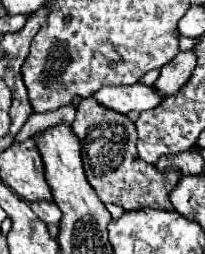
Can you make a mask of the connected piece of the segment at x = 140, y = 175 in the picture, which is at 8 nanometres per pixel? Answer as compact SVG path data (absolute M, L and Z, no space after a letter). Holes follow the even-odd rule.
M84 98L78 104L78 114L76 120L72 122L72 130L82 142L82 162L86 178L104 204L118 204L124 210L140 208L174 210L168 196L176 182L180 180L180 174L174 170L162 174L156 170L154 164L146 164L138 156L136 128L126 114L110 112L108 108L102 108L102 104L98 104L94 98ZM122 192L126 194L124 198Z

